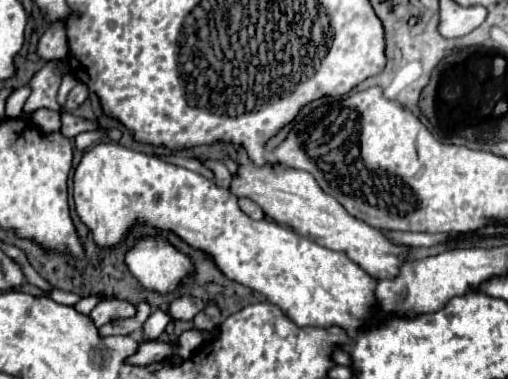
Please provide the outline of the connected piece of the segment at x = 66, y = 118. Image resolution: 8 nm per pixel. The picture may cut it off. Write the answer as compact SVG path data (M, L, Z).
M62 114L62 128L60 128L60 134L66 136L66 138L74 138L76 134L84 132L84 130L98 130L98 124L92 122L92 120L84 120L84 118L78 118L78 116L72 116L72 114Z

